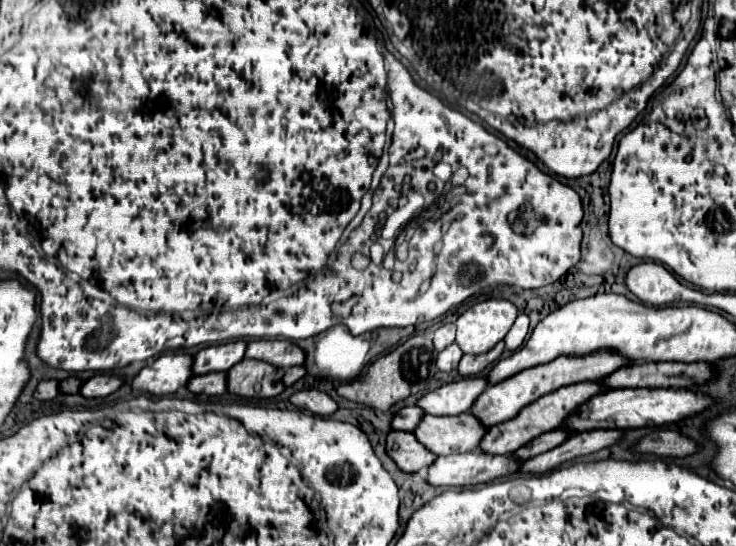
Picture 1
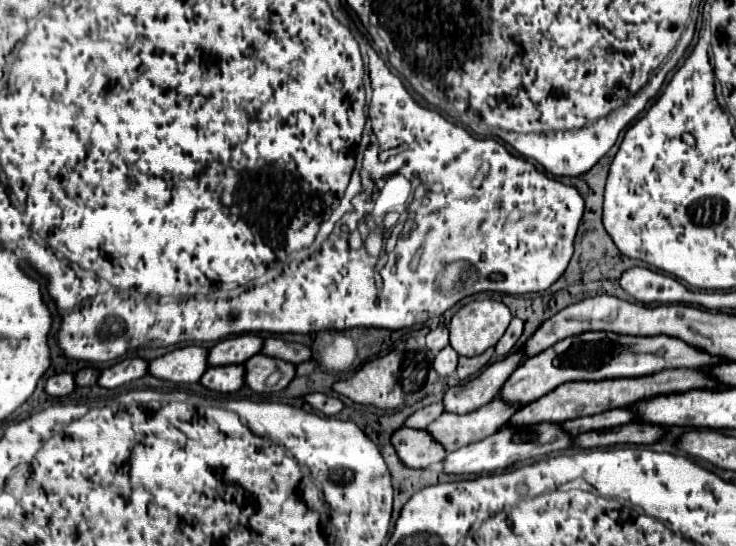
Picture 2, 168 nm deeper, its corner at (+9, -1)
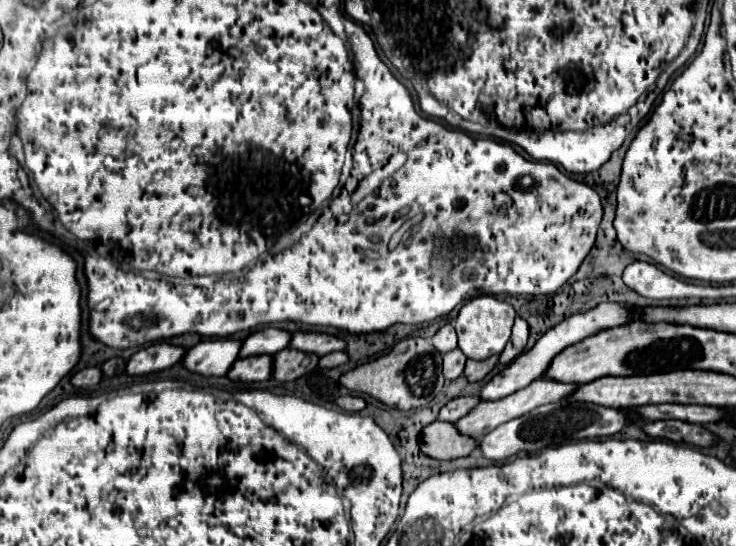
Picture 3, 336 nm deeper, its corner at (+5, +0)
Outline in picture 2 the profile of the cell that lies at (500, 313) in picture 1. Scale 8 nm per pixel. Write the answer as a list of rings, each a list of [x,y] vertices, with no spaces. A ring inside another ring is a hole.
[[[496,300],[470,302],[450,322],[450,346],[460,356],[476,356],[494,346],[510,324],[510,310]]]

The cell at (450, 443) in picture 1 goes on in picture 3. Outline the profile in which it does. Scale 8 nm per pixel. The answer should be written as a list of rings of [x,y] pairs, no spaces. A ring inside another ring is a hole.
[[[540,377],[538,381],[530,383],[528,387],[508,395],[508,397],[502,397],[502,399],[496,399],[496,401],[482,401],[478,407],[474,407],[466,417],[462,417],[460,421],[456,421],[456,427],[464,433],[464,435],[470,435],[472,439],[482,439],[486,433],[494,431],[498,425],[506,423],[506,421],[512,421],[520,415],[526,415],[528,411],[540,407],[540,405],[546,405],[546,403],[552,403],[552,401],[562,401],[562,399],[568,399],[572,391],[576,391],[576,383],[556,383],[554,379],[548,379],[548,377]]]

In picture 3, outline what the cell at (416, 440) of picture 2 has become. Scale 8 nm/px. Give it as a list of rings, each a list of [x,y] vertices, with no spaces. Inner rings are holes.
[[[434,421],[422,431],[422,451],[434,459],[466,457],[476,449],[476,439],[462,435],[454,423]]]

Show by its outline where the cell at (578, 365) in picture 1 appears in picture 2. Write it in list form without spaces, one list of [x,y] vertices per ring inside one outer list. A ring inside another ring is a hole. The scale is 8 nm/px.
[[[584,332],[566,340],[556,342],[554,346],[550,346],[548,350],[526,358],[514,372],[512,378],[506,380],[504,388],[500,390],[498,398],[502,398],[506,404],[510,406],[526,406],[530,402],[534,402],[536,398],[542,398],[544,394],[548,394],[550,390],[554,390],[556,386],[564,384],[564,382],[574,382],[574,380],[604,380],[604,378],[632,378],[632,376],[648,376],[652,372],[660,372],[660,370],[670,370],[670,368],[702,368],[708,364],[716,364],[720,362],[718,358],[712,358],[710,354],[692,348],[690,344],[678,340],[678,338],[670,338],[670,336],[620,336],[620,334],[612,334],[612,332]]]

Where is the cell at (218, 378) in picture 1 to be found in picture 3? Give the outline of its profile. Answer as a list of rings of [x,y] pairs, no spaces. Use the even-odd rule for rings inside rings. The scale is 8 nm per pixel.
[[[268,355],[238,359],[228,371],[228,377],[234,381],[266,381],[272,375],[272,359]]]

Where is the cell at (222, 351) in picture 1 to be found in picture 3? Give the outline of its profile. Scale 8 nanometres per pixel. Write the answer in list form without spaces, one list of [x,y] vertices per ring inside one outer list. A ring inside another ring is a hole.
[[[264,327],[254,331],[240,349],[240,357],[250,355],[276,355],[280,349],[286,349],[292,339],[292,333],[276,327]]]

